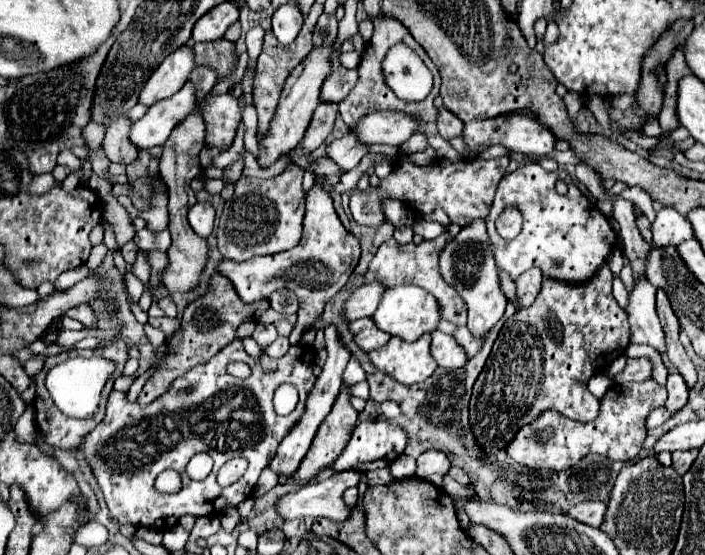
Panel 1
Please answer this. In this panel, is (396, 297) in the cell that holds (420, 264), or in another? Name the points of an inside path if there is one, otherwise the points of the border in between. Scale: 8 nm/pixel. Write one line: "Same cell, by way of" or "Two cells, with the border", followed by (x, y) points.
Two cells, with the border (388, 289), (400, 285), (423, 287), (428, 293), (431, 293), (438, 299), (443, 320)

